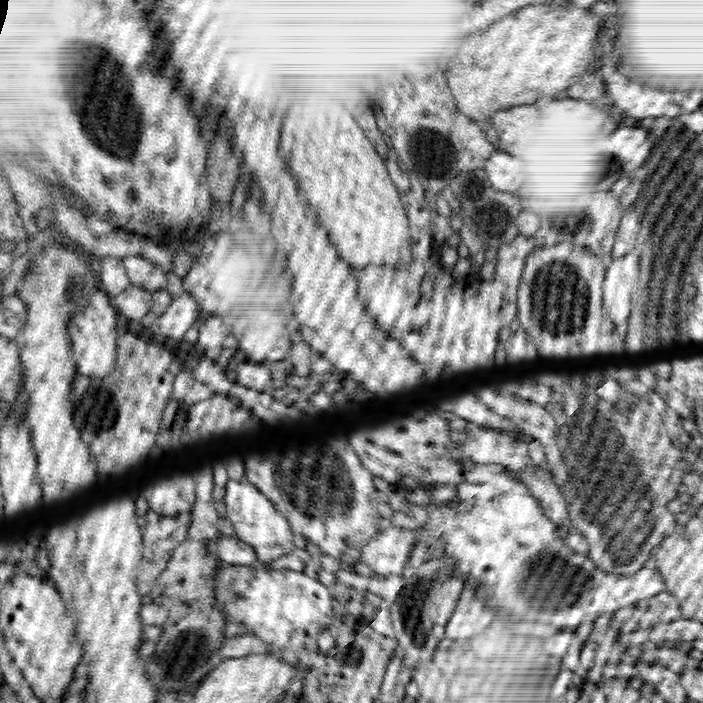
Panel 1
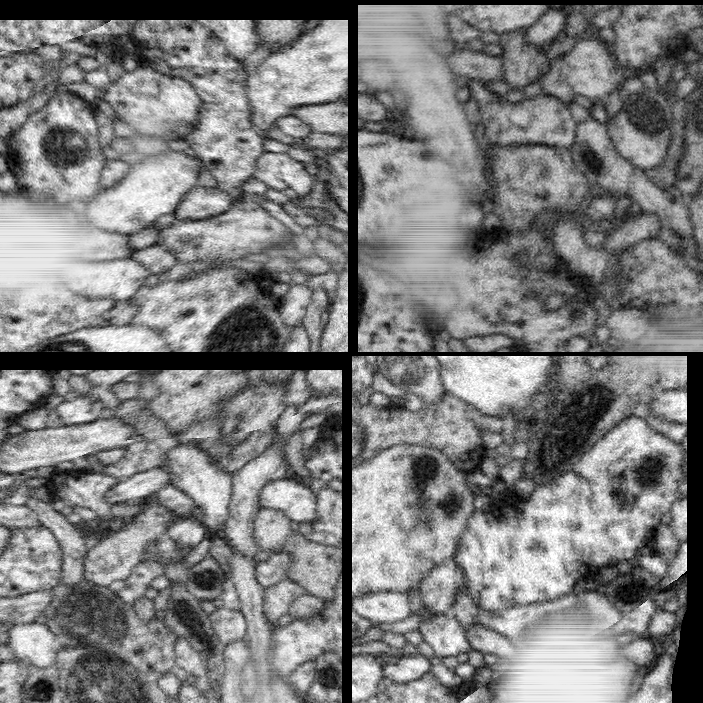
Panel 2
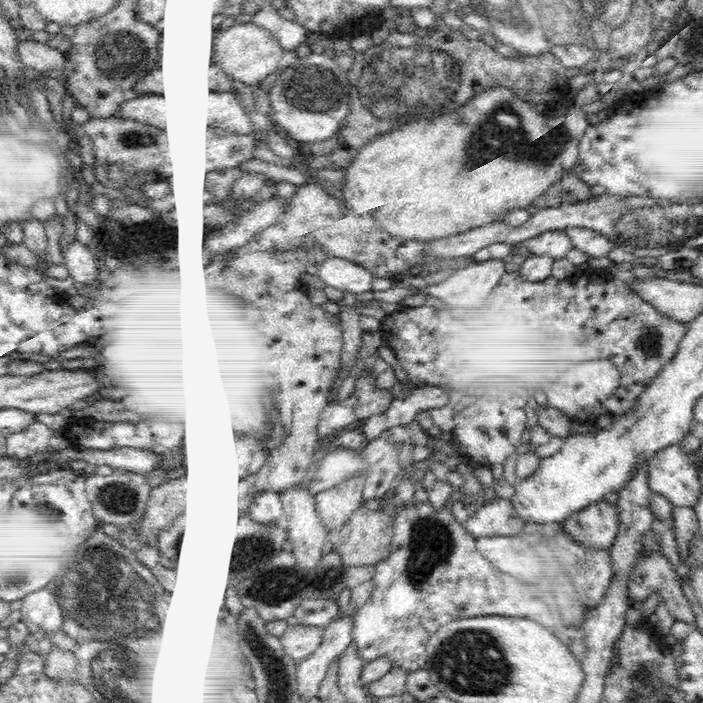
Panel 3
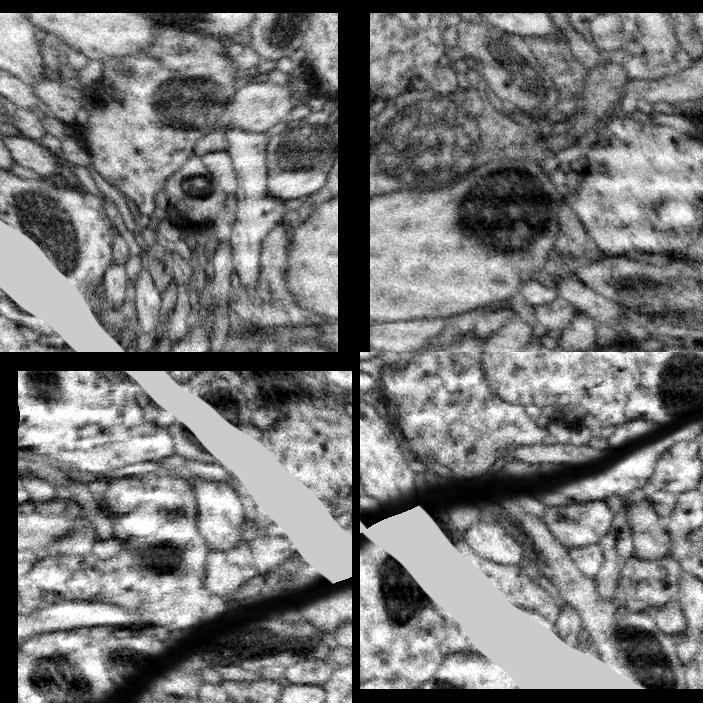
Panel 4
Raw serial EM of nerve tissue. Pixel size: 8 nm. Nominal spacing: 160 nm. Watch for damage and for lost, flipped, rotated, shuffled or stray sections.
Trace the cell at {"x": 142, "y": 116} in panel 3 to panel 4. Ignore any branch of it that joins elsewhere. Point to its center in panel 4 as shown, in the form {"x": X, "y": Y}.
{"x": 218, "y": 162}

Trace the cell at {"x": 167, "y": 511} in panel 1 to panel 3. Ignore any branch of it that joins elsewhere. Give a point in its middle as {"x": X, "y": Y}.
{"x": 596, "y": 528}

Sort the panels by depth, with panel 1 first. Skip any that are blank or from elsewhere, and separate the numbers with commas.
1, 2, 3, 4

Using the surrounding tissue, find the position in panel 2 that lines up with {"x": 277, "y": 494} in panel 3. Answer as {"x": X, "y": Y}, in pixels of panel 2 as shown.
{"x": 201, "y": 509}

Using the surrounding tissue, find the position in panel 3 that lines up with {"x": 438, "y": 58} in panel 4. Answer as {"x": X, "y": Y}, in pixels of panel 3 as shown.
{"x": 423, "y": 5}

